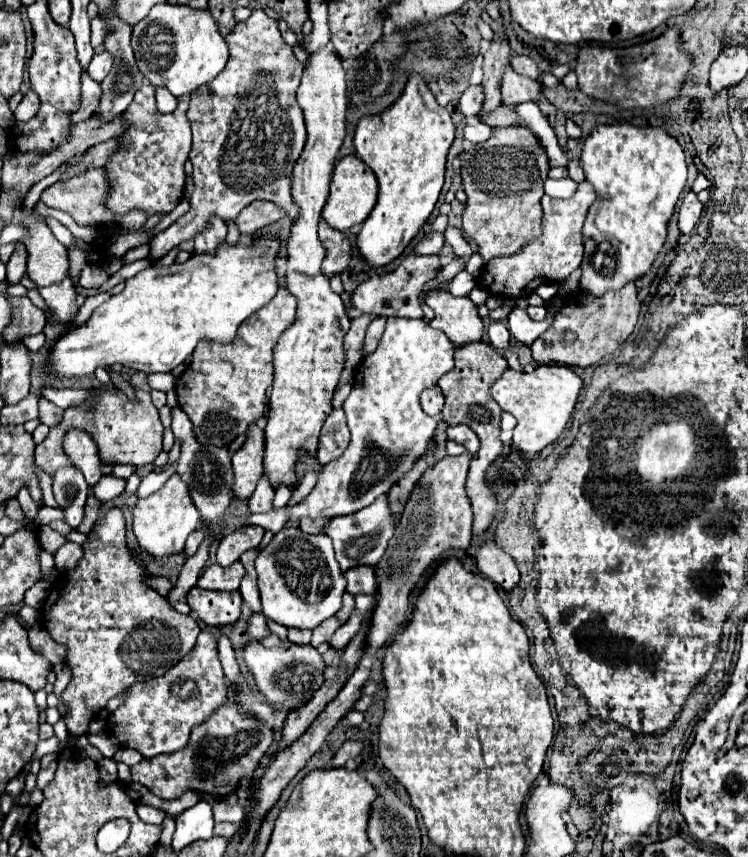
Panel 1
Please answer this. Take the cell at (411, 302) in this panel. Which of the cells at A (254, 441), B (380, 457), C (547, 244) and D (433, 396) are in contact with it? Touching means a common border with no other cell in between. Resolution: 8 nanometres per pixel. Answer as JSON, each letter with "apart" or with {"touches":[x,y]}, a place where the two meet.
{"A":"apart","B":{"touches":[404,316]},"C":"apart","D":"apart"}

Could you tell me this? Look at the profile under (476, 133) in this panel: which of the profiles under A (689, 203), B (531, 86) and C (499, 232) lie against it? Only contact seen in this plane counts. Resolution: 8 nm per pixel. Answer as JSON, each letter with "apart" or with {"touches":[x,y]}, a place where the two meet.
{"A":"apart","B":"apart","C":{"touches":[480,143]}}

